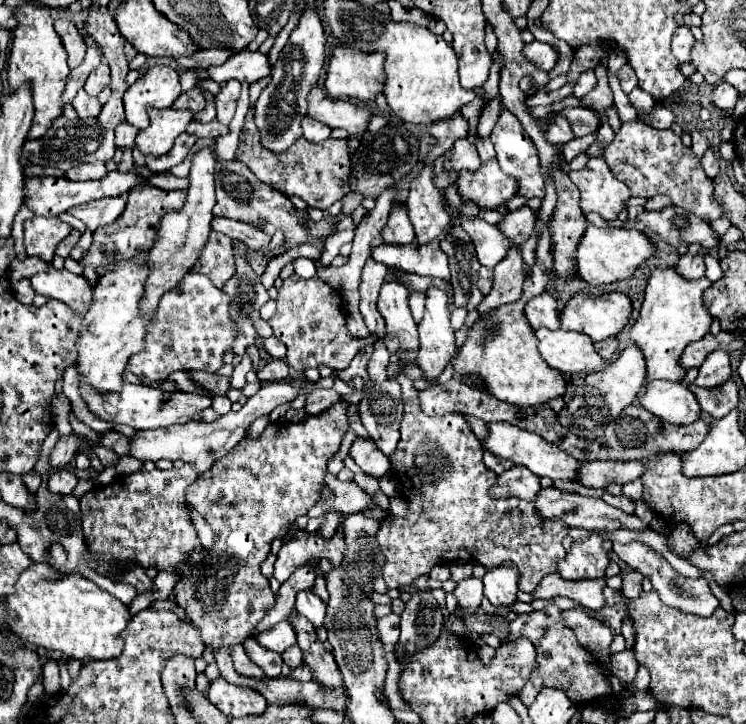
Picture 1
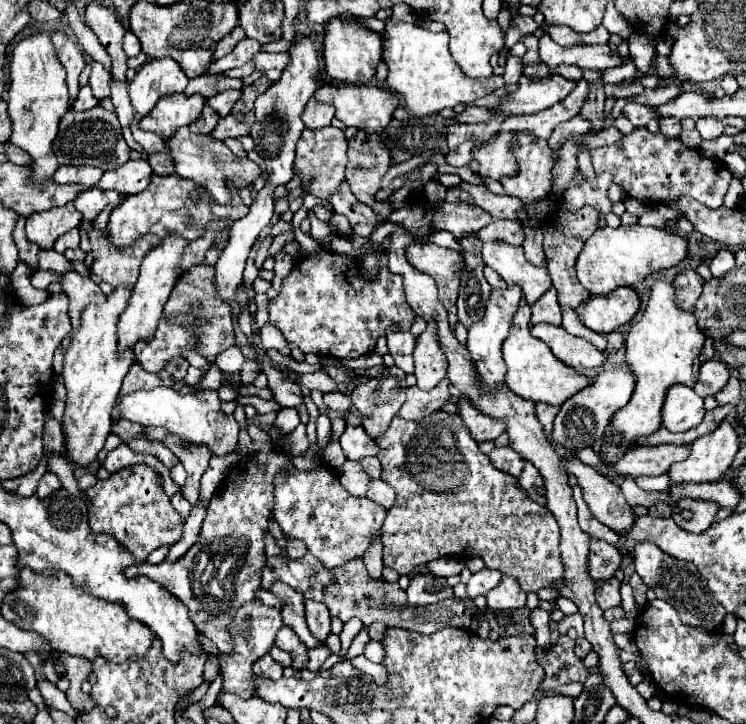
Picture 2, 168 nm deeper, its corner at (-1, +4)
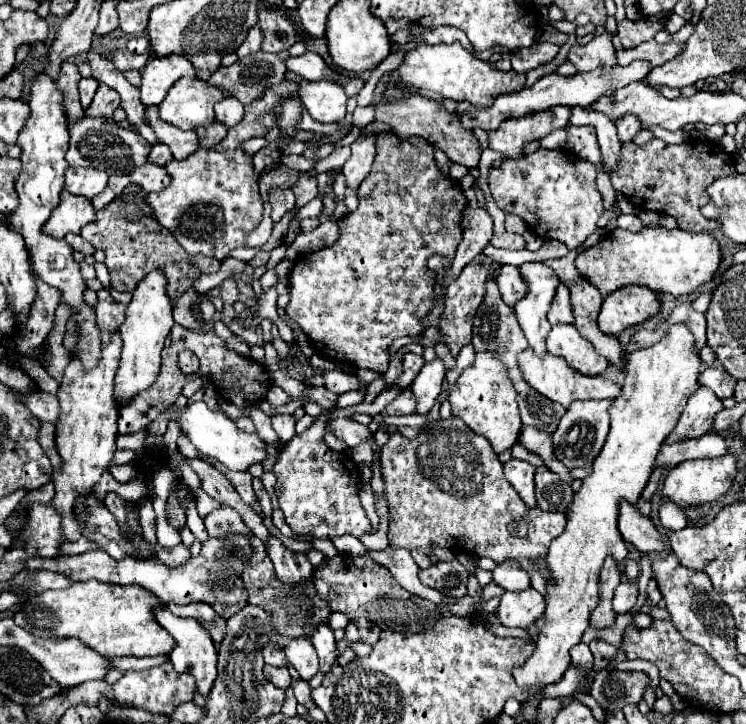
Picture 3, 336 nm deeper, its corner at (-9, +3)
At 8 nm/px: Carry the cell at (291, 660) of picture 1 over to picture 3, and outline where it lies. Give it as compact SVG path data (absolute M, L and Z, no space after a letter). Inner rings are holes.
M267 644L261 648L261 654L265 658L265 664L271 664L271 666L285 666L285 652L273 644Z

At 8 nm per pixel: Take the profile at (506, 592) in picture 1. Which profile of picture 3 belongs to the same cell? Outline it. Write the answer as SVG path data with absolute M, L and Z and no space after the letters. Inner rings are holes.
M529 588L523 592L505 592L501 596L497 616L503 626L527 630L535 626L537 618L543 616L543 610L545 610L543 596L535 588Z

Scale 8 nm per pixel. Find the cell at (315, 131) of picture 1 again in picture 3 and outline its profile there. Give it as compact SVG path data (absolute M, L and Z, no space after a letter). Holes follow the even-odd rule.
M331 80L299 84L299 96L311 118L317 122L339 122L345 118L345 90Z

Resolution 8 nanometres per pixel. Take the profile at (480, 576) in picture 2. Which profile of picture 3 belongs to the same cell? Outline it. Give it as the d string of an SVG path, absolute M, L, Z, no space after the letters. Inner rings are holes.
M505 560L493 570L493 582L499 584L501 588L513 590L513 592L521 592L531 586L529 574L525 570L521 570L521 566L513 560Z

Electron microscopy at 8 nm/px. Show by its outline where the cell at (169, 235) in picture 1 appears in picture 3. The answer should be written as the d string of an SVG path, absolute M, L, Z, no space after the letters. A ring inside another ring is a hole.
M155 270L147 274L139 284L137 290L133 290L133 298L125 310L125 322L119 328L121 340L123 340L123 352L121 352L121 366L115 376L115 402L117 406L125 406L125 402L131 402L139 392L147 390L159 376L161 366L161 350L165 344L165 336L173 328L173 314L171 314L171 300L165 292L167 282L161 270Z

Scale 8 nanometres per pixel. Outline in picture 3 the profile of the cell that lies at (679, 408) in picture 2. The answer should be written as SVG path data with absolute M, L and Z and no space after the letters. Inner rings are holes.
M699 386L687 400L687 406L679 418L675 430L667 436L667 444L675 444L685 438L699 438L713 428L715 414L723 410L721 400L713 394L713 390Z

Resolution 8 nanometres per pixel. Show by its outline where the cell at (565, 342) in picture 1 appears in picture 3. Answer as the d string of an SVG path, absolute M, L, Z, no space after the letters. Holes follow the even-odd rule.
M557 324L547 336L547 352L563 358L575 372L585 376L599 376L609 362L601 358L593 344L583 338L573 324Z

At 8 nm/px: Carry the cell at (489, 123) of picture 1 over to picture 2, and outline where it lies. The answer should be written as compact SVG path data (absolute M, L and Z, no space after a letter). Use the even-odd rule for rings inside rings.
M507 57L507 65L505 65L505 73L503 73L503 79L505 79L505 85L513 85L519 81L523 73L523 65L521 65L521 59L519 57Z

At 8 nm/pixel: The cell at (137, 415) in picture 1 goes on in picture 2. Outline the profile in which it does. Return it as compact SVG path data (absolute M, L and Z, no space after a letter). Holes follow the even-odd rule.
M155 387L151 391L133 391L123 395L119 401L119 413L123 419L129 419L139 425L159 425L171 433L185 437L191 443L205 443L213 449L213 455L225 455L233 451L239 437L239 425L233 415L221 413L217 391L197 389L189 393L179 393L171 387Z

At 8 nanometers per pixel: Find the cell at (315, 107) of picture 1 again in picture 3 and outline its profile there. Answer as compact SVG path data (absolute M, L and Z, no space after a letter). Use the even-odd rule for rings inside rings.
M413 94L407 100L395 100L395 102L381 100L381 104L377 106L377 112L375 112L375 120L391 124L393 132L401 140L407 140L409 136L427 138L435 148L443 150L451 162L463 164L467 168L475 168L479 164L481 146L479 146L477 138L473 136L473 130L463 128L461 120L459 120L459 114L449 112L447 108L439 106L439 102L435 102L431 98L425 98L421 94Z

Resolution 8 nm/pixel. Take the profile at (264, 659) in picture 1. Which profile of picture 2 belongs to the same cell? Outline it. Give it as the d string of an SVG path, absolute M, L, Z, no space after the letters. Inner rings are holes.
M267 653L267 655L259 657L259 659L253 663L253 673L275 681L275 679L279 679L279 677L283 675L283 667L281 667L277 661L273 661L273 657Z

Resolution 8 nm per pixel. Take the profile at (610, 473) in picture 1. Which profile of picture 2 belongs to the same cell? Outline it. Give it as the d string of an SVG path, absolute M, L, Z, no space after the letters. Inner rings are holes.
M657 445L657 447L631 447L623 457L617 459L611 469L621 475L661 475L675 461L683 461L689 455L685 445Z

